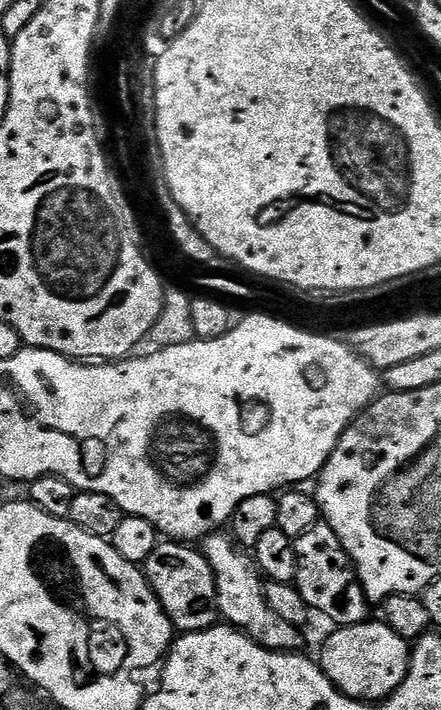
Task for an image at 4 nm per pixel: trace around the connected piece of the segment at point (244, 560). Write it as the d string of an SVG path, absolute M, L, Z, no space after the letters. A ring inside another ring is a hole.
M213 534L205 536L202 541L204 557L210 562L210 570L216 575L218 590L218 606L221 617L233 628L240 629L244 635L258 642L263 648L273 650L300 650L304 644L304 632L290 626L286 618L274 614L270 610L270 602L266 602L264 593L265 581L256 566L256 561L245 549L236 543L228 534ZM225 535L225 536L224 536Z

